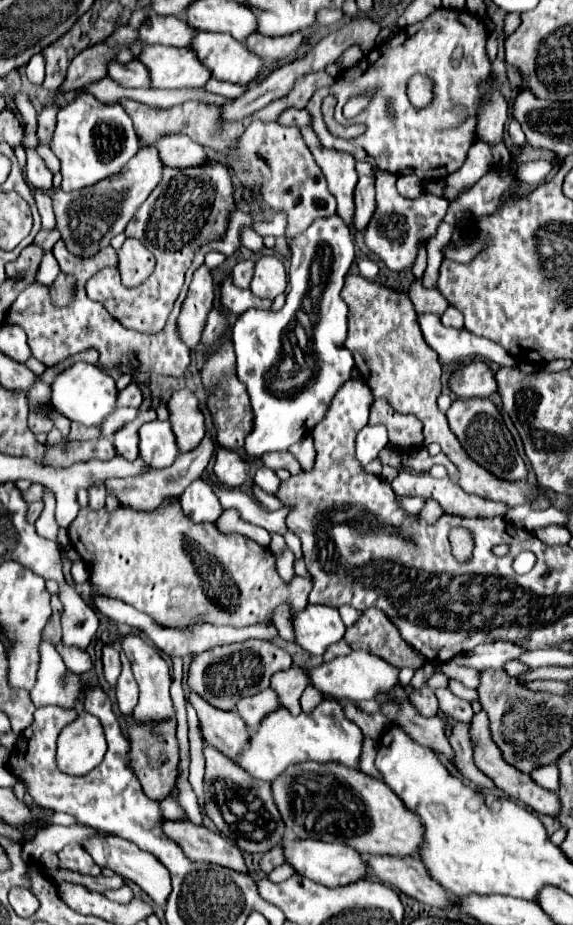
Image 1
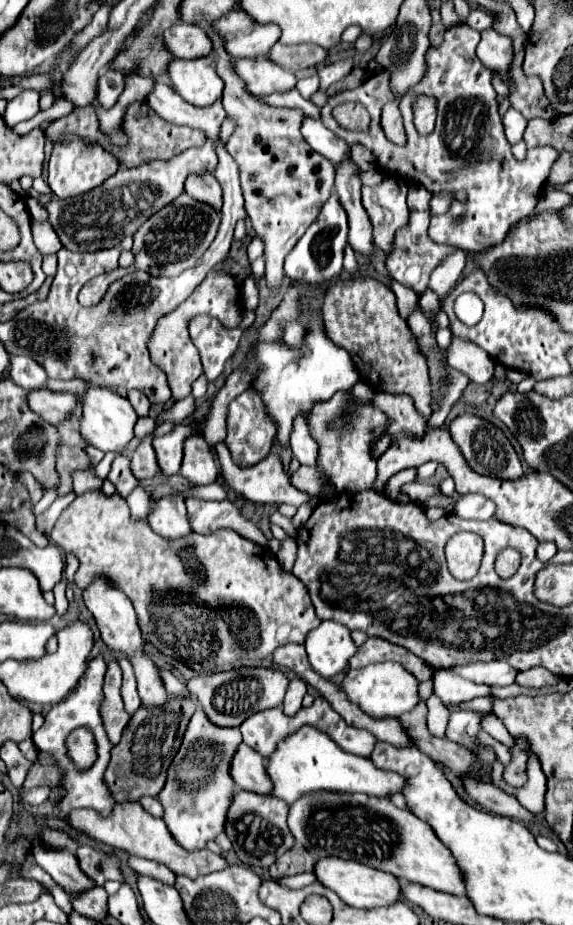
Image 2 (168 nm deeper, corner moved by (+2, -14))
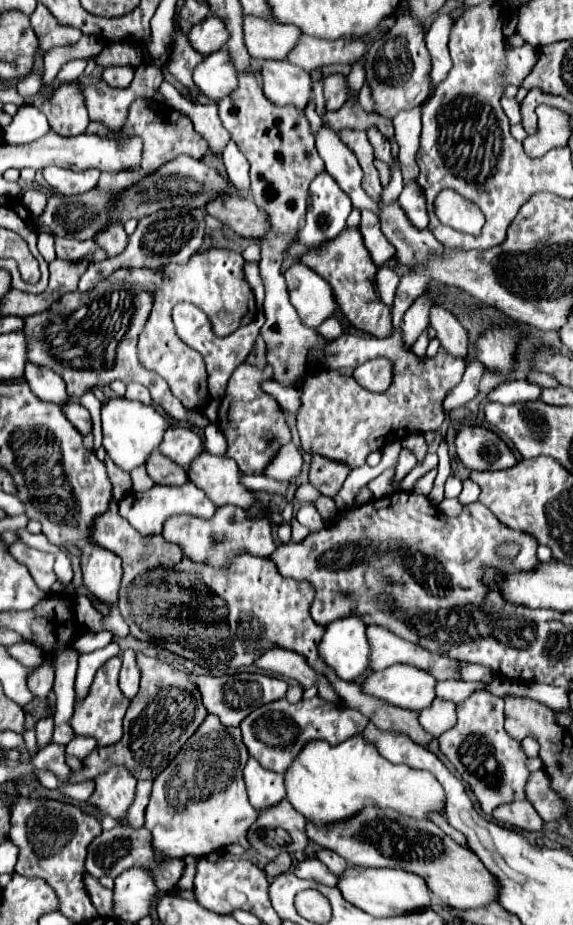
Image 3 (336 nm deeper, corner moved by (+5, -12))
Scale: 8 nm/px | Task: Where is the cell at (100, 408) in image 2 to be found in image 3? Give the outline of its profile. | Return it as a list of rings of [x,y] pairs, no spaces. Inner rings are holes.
[[[108,398],[108,402],[102,406],[104,448],[114,460],[114,464],[118,464],[126,472],[132,472],[134,468],[146,464],[148,456],[160,446],[168,426],[168,420],[164,420],[154,406],[146,406],[142,402],[132,402],[126,398]]]

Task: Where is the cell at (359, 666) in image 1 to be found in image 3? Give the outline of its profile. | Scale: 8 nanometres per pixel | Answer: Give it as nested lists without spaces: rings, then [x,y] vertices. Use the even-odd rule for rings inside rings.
[[[394,664],[382,672],[370,672],[362,684],[364,692],[386,700],[392,706],[424,710],[436,698],[436,678],[408,664]]]

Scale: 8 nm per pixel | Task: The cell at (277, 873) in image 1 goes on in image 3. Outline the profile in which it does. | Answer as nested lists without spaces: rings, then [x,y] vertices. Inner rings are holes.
[[[304,858],[300,862],[296,862],[294,866],[294,874],[298,878],[304,878],[304,880],[318,880],[320,884],[324,886],[336,886],[338,884],[338,878],[330,874],[330,870],[318,860],[318,858]]]

